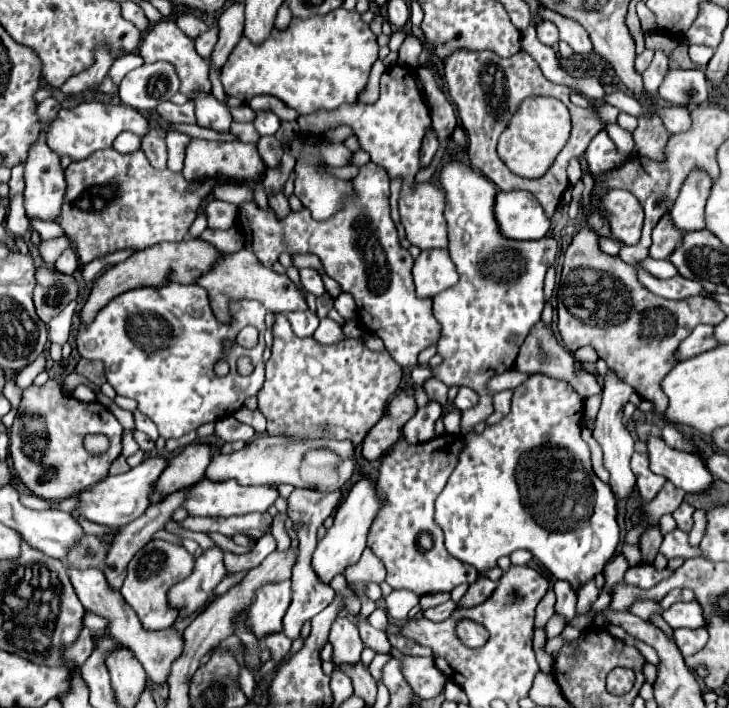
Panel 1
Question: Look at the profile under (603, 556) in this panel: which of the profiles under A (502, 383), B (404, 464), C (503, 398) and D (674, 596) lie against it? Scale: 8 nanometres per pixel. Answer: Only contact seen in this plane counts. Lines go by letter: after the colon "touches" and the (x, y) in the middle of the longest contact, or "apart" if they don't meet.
A: touches (524, 382)
B: touches (441, 527)
C: touches (506, 414)
D: apart

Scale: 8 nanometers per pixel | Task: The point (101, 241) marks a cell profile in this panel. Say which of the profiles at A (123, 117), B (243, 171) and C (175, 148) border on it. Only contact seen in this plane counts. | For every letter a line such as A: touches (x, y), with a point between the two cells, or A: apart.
A: touches (91, 153)
B: touches (197, 180)
C: touches (172, 170)

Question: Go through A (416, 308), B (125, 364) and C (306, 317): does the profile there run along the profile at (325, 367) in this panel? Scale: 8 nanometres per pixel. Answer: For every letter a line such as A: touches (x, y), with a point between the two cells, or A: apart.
A: touches (394, 360)
B: touches (263, 381)
C: touches (293, 331)

